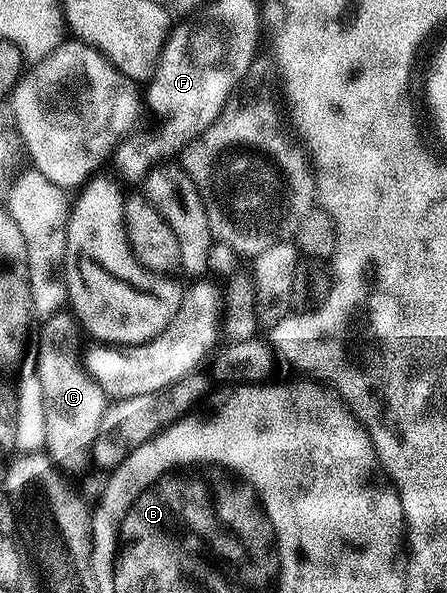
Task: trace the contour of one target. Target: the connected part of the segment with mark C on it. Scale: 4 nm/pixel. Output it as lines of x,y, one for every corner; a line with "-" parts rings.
61,309
40,323
35,347
38,358
38,374
46,404
47,436
44,449
53,462
66,475
74,476
93,457
95,436
99,436
99,424
103,424
103,412
110,399
103,388
89,374
83,357
81,338
83,331
76,314

